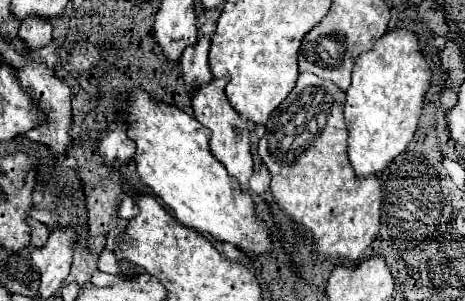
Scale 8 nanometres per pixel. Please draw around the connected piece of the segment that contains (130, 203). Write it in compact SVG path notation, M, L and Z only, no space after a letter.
M124 197L122 203L120 203L118 215L120 215L122 219L126 219L126 221L130 221L132 217L136 217L136 215L138 215L138 205L136 205L136 201L134 201L132 197Z

